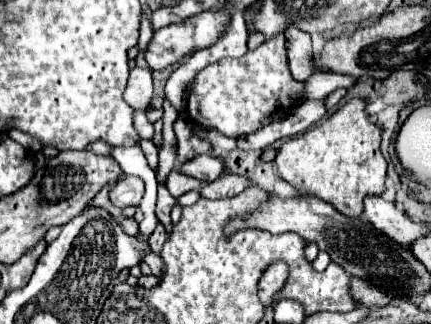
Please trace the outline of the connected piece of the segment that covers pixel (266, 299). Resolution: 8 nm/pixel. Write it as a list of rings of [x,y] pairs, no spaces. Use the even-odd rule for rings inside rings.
[[[274,262],[272,266],[268,266],[268,270],[262,274],[258,282],[258,294],[264,305],[270,305],[274,292],[282,288],[286,276],[288,276],[288,268],[284,262]]]

